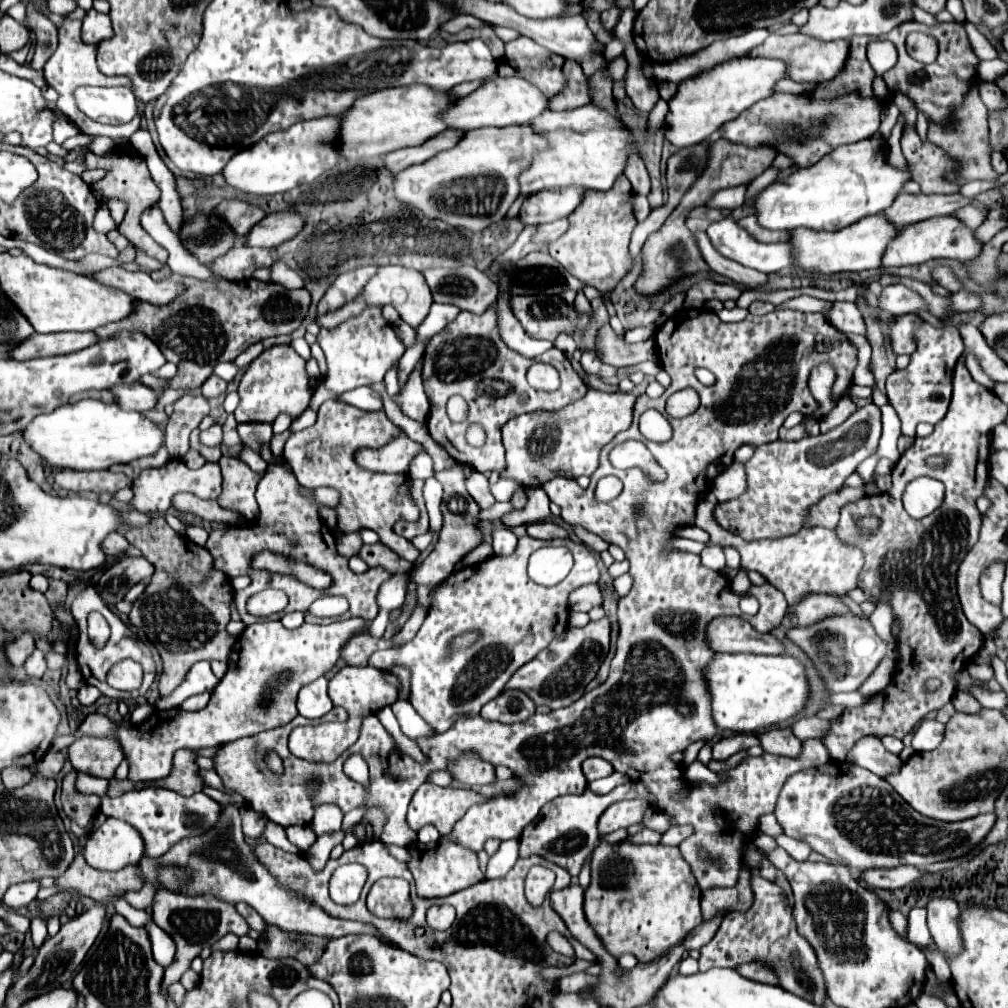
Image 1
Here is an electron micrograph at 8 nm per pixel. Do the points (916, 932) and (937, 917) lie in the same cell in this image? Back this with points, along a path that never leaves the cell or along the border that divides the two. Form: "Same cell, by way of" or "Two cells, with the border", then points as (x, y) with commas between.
Two cells, with the border (925, 907), (927, 912), (927, 925), (929, 926), (930, 934), (933, 938), (933, 943)

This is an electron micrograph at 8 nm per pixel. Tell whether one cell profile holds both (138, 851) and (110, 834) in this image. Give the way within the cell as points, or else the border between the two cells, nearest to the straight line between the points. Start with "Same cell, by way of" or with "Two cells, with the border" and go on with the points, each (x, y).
Same cell, by way of (114, 841)

